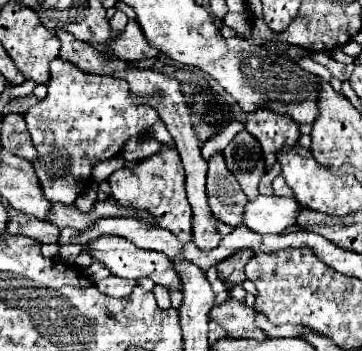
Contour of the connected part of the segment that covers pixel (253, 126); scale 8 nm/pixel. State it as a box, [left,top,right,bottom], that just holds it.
[246,109,300,169]

